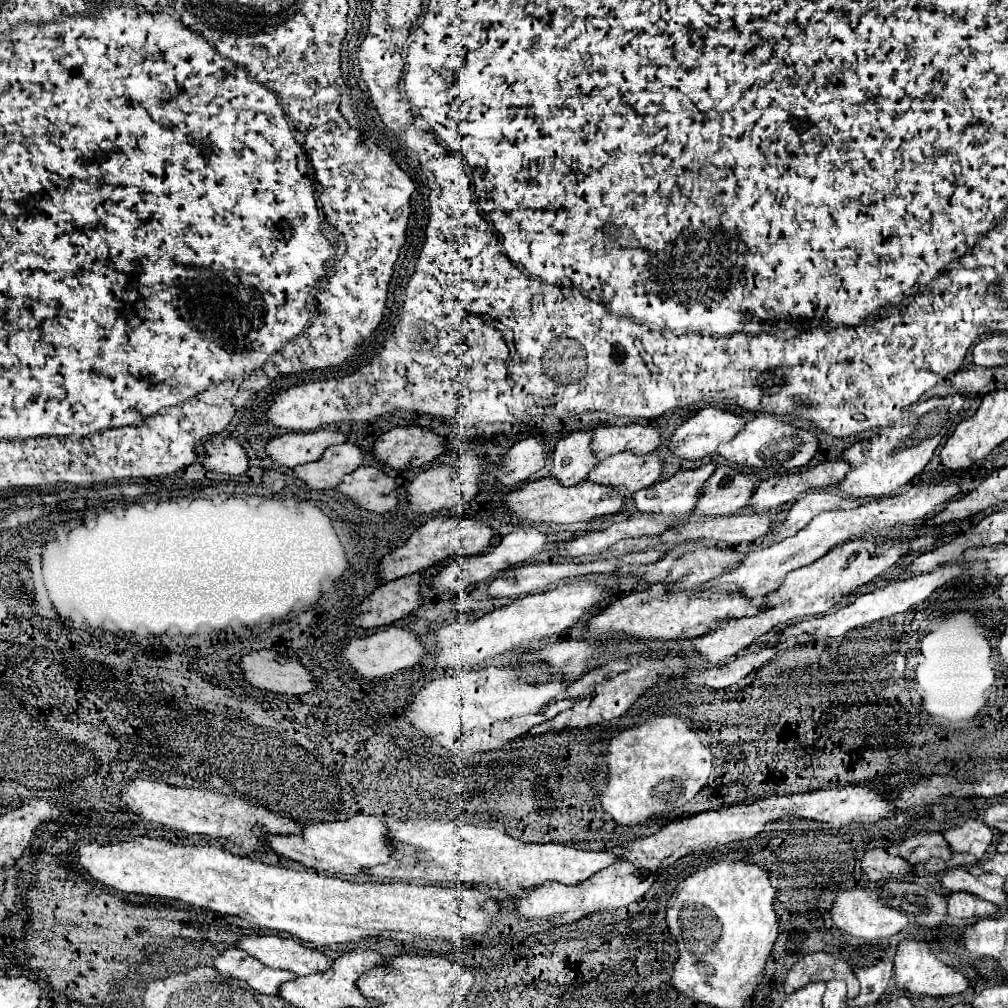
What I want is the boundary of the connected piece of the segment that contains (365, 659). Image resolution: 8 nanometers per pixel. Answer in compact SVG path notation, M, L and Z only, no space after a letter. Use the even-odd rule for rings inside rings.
M403 628L379 630L379 632L371 634L371 636L365 636L365 638L359 638L359 640L351 640L349 646L345 646L341 650L341 656L349 662L349 666L361 678L377 678L377 676L385 676L385 674L393 674L393 672L411 668L411 666L415 666L419 662L419 658L423 654L425 654L423 642L411 630L403 630Z

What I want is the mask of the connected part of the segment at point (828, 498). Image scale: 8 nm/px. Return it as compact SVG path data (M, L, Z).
M807 490L803 496L799 496L793 506L787 512L787 518L773 530L771 542L781 542L793 534L797 534L801 528L805 528L817 514L825 510L847 510L857 508L861 500L843 500L833 492L827 490Z

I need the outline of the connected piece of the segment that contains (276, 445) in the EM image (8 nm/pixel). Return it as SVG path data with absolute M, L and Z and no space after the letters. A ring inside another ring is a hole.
M317 430L317 432L287 432L283 436L271 438L265 446L265 456L277 466L297 466L309 464L321 458L325 448L333 444L343 444L345 434L337 430Z

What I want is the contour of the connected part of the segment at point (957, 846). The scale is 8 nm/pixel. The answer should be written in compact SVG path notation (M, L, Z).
M967 820L959 828L947 830L945 840L953 852L971 852L977 860L981 860L993 842L993 832L979 820Z

